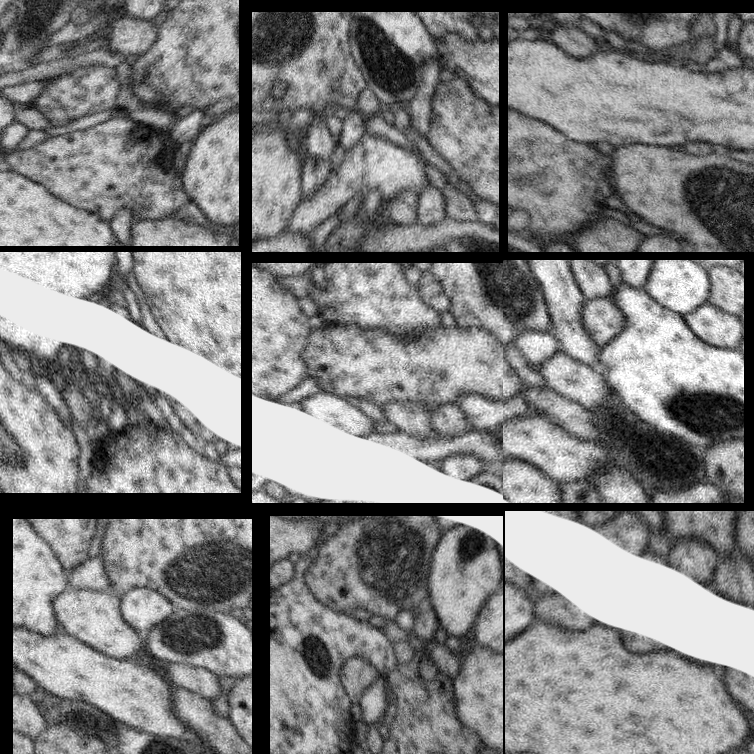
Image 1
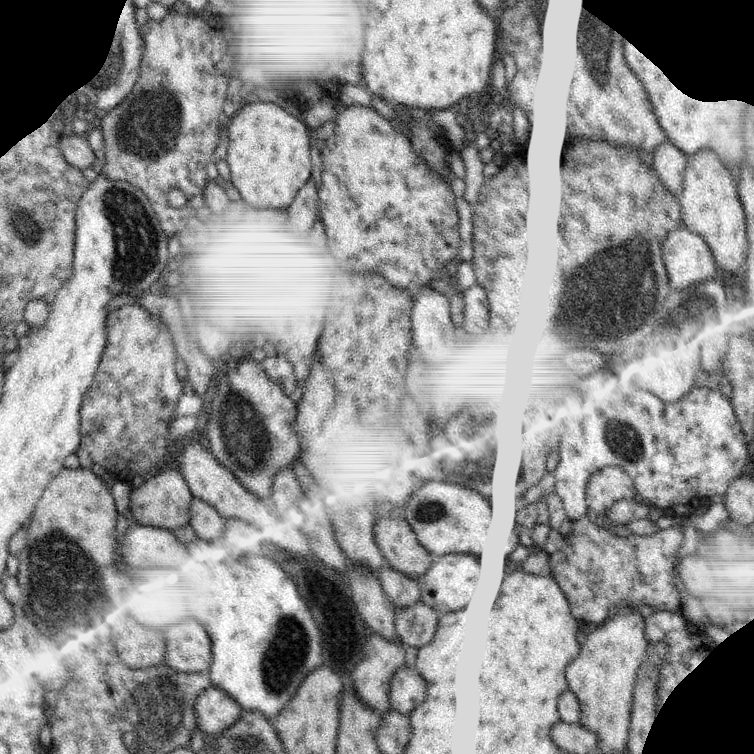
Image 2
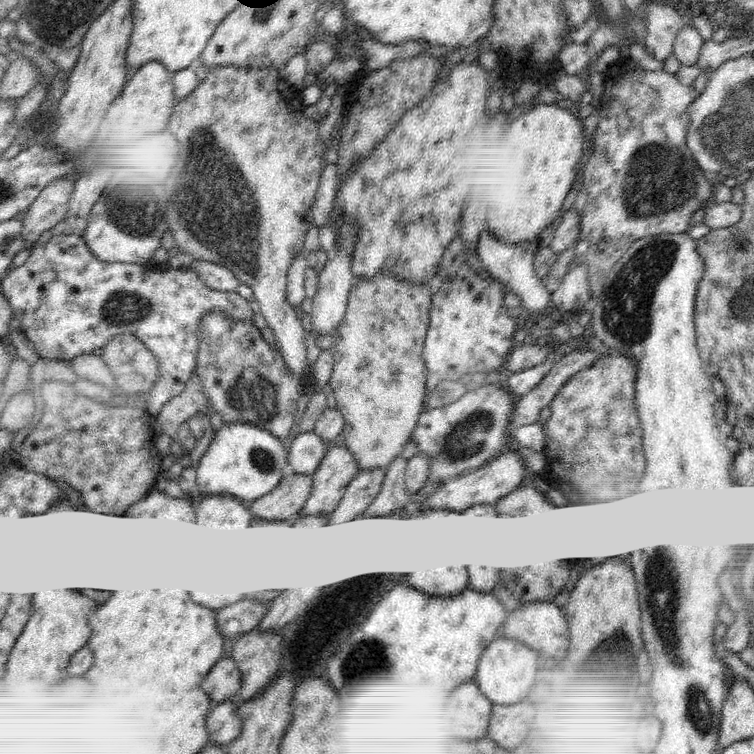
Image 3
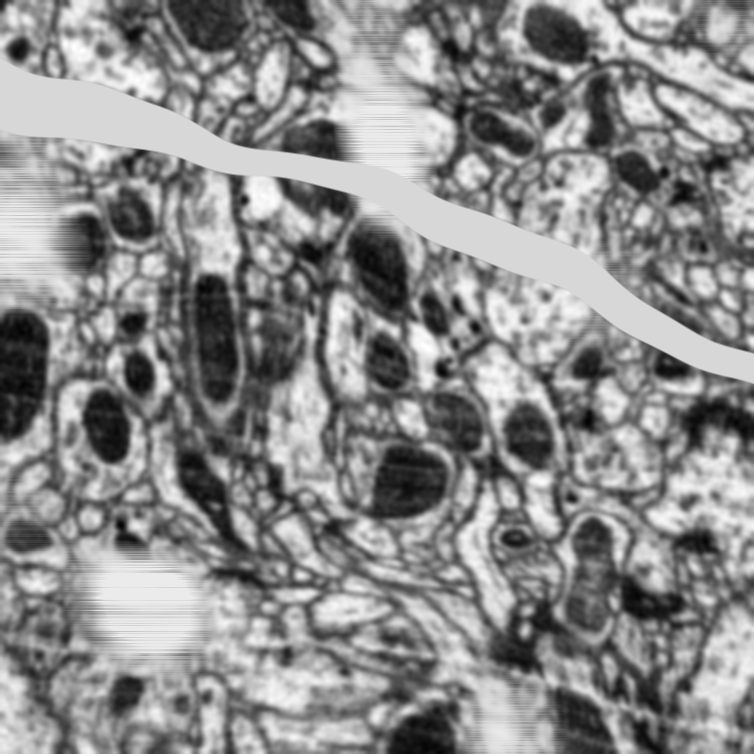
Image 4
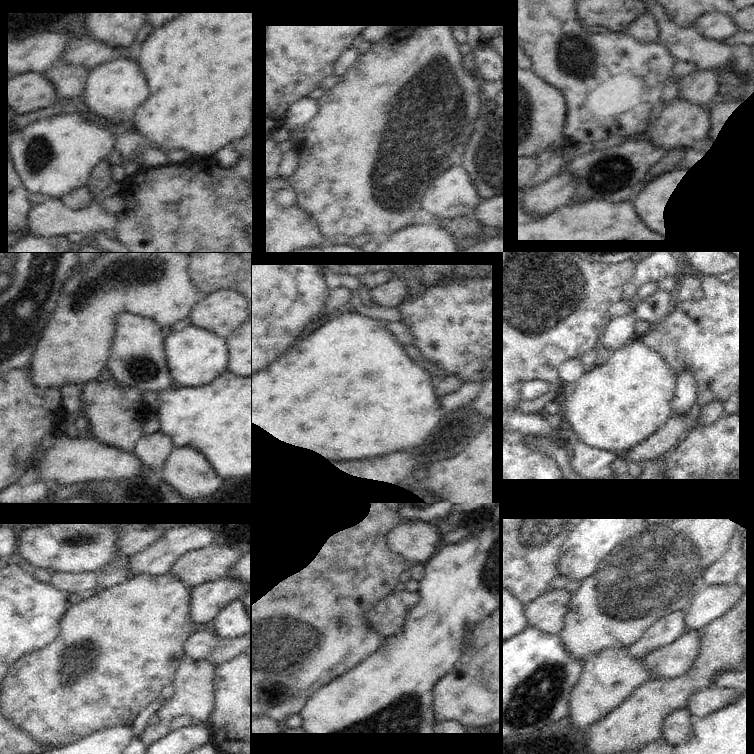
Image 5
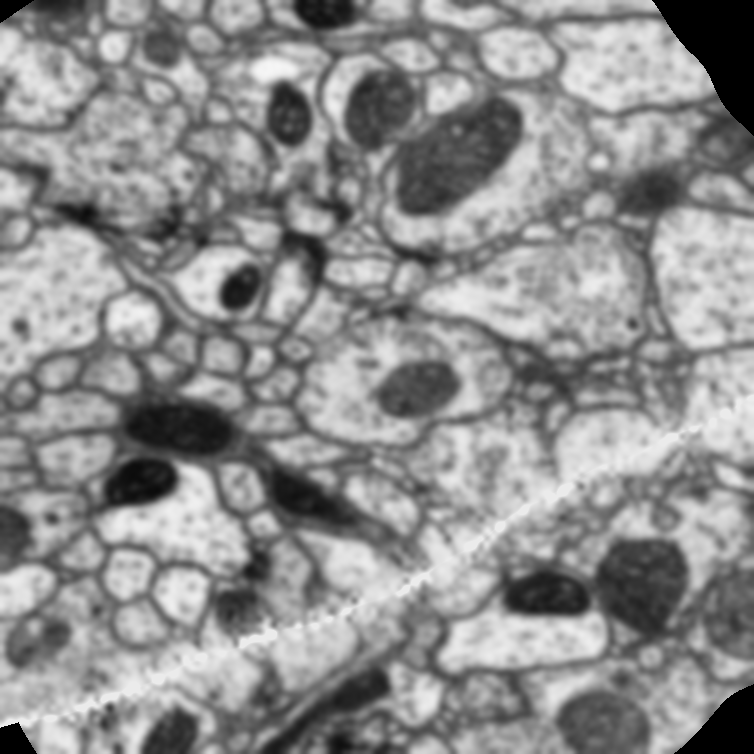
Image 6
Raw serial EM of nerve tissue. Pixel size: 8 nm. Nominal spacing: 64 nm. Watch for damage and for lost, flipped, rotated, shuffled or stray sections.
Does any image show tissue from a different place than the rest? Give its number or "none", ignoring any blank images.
4

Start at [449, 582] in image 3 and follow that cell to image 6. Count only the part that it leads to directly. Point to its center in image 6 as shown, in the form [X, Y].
[241, 490]

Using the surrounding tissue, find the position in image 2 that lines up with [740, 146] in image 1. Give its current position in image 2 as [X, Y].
[1, 567]

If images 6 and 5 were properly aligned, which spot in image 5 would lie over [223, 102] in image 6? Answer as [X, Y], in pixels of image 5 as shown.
[648, 44]

